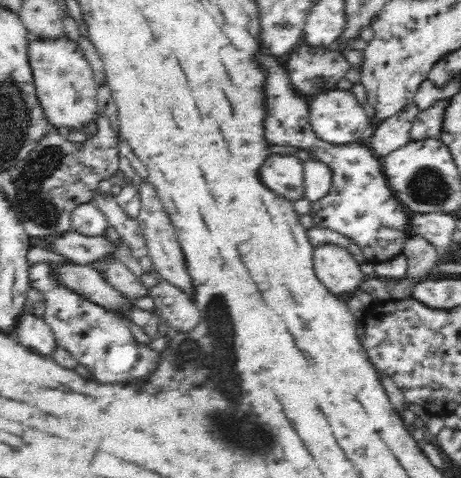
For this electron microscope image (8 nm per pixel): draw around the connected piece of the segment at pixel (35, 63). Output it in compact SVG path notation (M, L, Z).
M32 38L28 47L37 97L51 127L65 133L66 130L81 130L94 122L99 113L98 83L78 43Z

